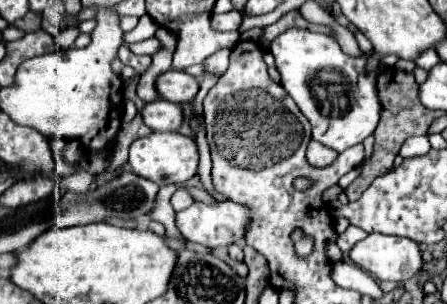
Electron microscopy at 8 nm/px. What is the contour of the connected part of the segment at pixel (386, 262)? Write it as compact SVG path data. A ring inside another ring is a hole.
M369 234L365 240L357 242L351 250L349 250L349 258L351 262L355 262L361 270L369 272L373 278L385 282L385 280L393 280L393 282L403 282L409 280L411 276L415 276L421 266L421 250L417 246L417 242L409 240L409 238L399 238L399 236L385 236L385 234Z

